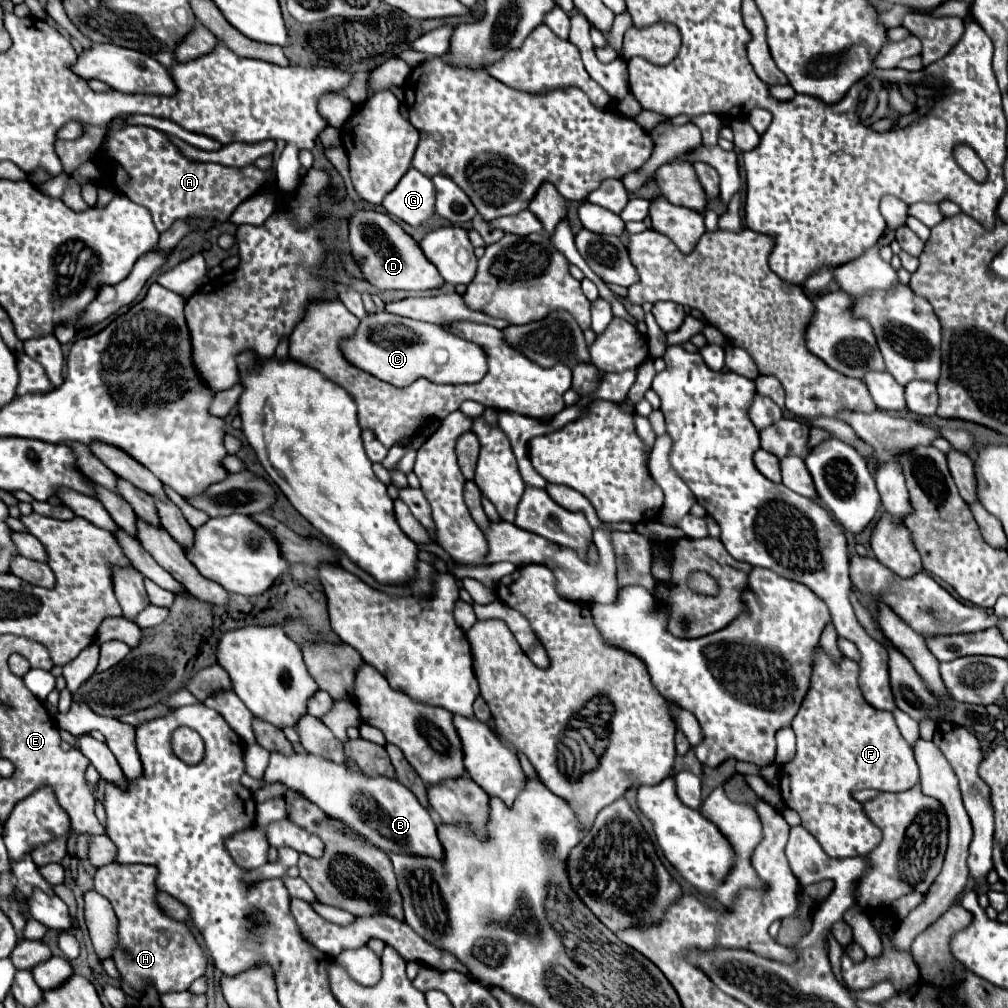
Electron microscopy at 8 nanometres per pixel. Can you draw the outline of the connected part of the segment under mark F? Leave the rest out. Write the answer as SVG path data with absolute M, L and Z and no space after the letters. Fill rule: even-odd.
M820 646L815 649L810 688L806 698L794 716L792 728L798 738L798 750L794 760L780 766L780 792L788 808L796 810L802 818L802 826L820 842L824 852L834 858L852 858L870 854L882 840L882 830L878 830L866 816L862 804L854 800L854 792L866 788L890 788L890 786L912 786L910 780L918 780L918 764L914 760L912 748L902 738L892 712L876 710L866 702L860 686L858 662L842 658L834 662Z

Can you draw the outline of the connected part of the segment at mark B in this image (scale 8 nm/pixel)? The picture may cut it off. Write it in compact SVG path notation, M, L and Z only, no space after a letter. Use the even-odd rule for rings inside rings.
M272 752L270 764L262 778L262 784L268 782L284 782L288 788L302 792L328 816L346 822L386 852L424 856L436 862L444 862L444 848L438 840L436 824L432 822L424 806L420 806L418 798L398 780L388 780L384 776L356 776L350 774L344 764L334 764L312 754L296 752L292 756L284 756L280 752Z

